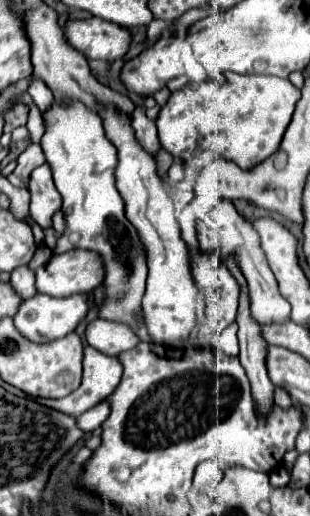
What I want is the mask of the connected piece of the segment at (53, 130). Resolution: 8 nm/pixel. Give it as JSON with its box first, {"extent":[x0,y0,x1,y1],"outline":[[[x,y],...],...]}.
{"extent":[41,101,153,343],"outline":[[[53,101],[53,105],[41,115],[45,123],[41,147],[51,165],[55,187],[63,197],[63,213],[67,221],[67,231],[59,241],[59,251],[71,247],[97,251],[105,261],[105,285],[109,285],[109,305],[101,307],[101,317],[129,323],[137,329],[141,341],[153,343],[145,325],[135,319],[145,293],[147,265],[143,245],[135,227],[125,217],[123,199],[115,187],[113,169],[117,165],[117,149],[105,137],[101,117],[81,101]]]}

